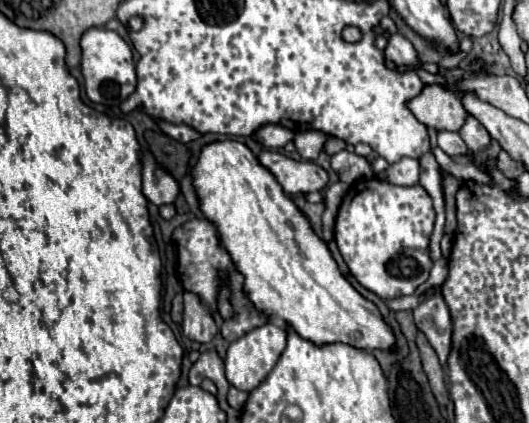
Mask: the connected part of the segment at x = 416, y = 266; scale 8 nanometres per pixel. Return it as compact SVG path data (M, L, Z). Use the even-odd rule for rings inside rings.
M372 178L350 186L336 218L334 240L352 276L382 300L390 300L414 294L428 280L432 268L428 242L434 218L432 200L420 184L406 188Z

